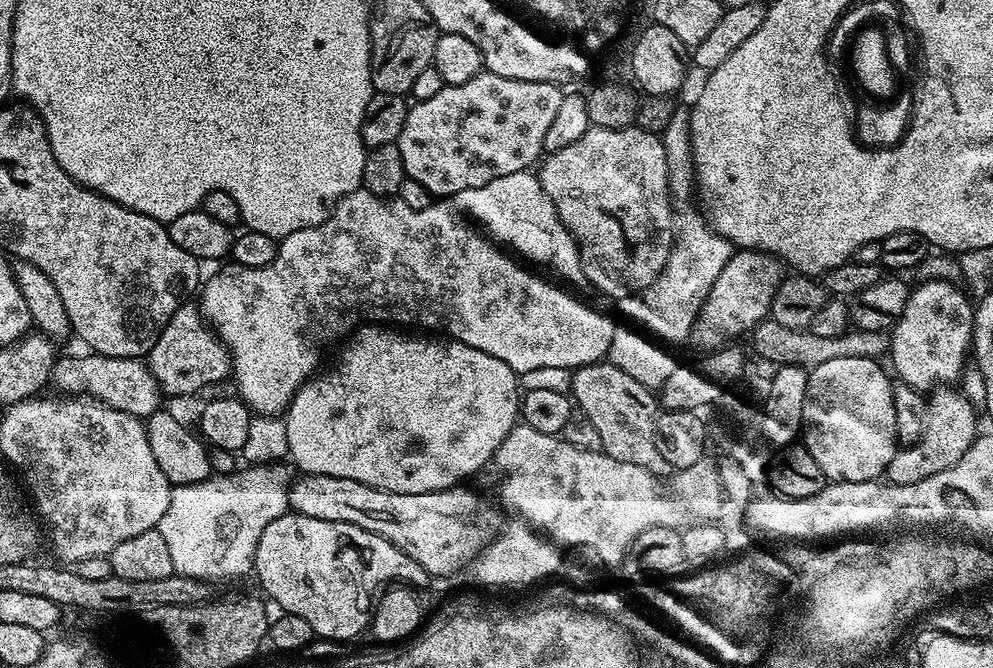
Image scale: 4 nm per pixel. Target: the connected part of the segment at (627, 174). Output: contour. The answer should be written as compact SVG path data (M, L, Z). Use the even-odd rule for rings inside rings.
M589 126L586 134L582 134L582 138L578 138L578 142L573 142L571 146L566 146L563 150L547 153L539 161L538 175L542 182L542 190L546 190L546 195L550 197L550 202L554 202L554 210L558 210L558 218L562 218L568 233L576 239L576 245L580 251L580 265L584 271L585 281L595 291L597 288L602 295L613 296L613 301L619 302L625 300L627 296L646 290L656 281L658 274L662 274L662 270L670 258L670 250L672 249L672 241L674 239L674 225L672 222L672 199L668 193L666 150L664 149L663 139L657 133L647 132L635 126L619 128L618 130Z

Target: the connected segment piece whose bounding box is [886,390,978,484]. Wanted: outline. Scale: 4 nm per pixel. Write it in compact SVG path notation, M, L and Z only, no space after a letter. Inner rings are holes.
M940 390L928 400L928 421L922 438L910 448L900 448L896 457L888 463L887 483L917 484L924 478L930 478L958 462L966 450L976 441L977 409L964 397L960 390ZM956 391L956 392L952 392ZM936 396L936 397L935 397Z

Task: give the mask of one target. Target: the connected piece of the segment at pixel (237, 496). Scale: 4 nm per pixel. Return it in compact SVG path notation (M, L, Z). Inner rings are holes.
M280 462L258 463L241 467L228 475L213 475L197 484L177 484L173 487L170 506L166 506L166 514L162 514L158 530L162 538L166 538L175 575L213 582L212 580L236 580L253 571L252 563L258 550L258 538L262 538L262 530L266 530L274 518L289 511L290 475L283 466Z

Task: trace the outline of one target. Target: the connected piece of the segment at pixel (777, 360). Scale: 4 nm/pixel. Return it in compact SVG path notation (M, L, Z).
M774 319L763 320L750 333L752 348L764 360L769 360L772 366L789 364L799 368L814 369L822 366L822 362L830 362L833 358L870 358L880 360L889 351L890 336L888 332L861 332L849 330L841 336L823 336L810 330L787 328Z

